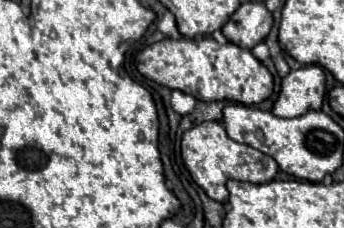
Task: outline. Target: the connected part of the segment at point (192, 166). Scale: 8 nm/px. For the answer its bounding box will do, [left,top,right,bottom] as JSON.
[182,122,278,202]

